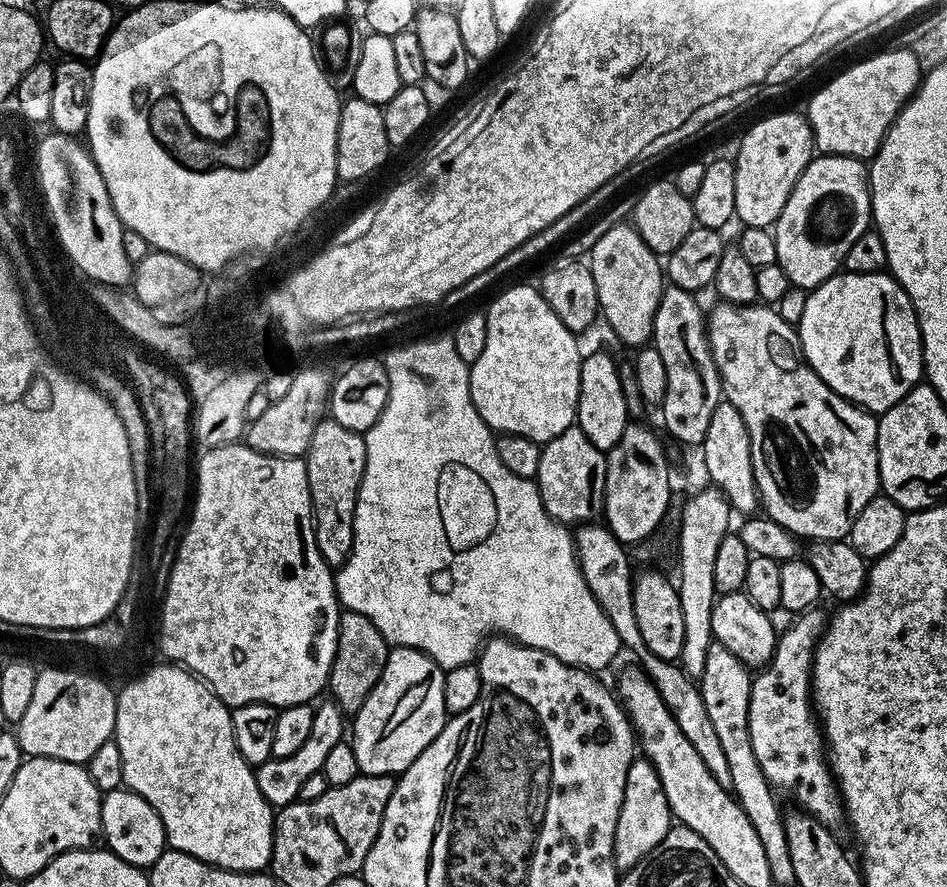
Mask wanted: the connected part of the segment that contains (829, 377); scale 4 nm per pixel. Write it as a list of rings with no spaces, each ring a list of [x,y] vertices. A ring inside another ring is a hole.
[[[841,271],[811,289],[806,298],[806,310],[798,325],[804,359],[819,374],[822,382],[857,408],[882,414],[902,399],[915,384],[921,383],[924,371],[924,346],[920,342],[920,327],[916,311],[906,290],[887,271],[874,274],[854,274]]]

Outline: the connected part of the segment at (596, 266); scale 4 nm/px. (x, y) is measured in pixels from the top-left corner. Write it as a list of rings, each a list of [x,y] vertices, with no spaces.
[[[628,222],[616,224],[603,234],[592,248],[590,253],[590,267],[594,274],[594,286],[598,286],[598,302],[602,320],[612,327],[612,332],[624,344],[629,344],[632,350],[647,345],[652,338],[654,314],[660,305],[660,299],[666,287],[666,272],[662,267],[661,257],[642,242],[638,230]]]

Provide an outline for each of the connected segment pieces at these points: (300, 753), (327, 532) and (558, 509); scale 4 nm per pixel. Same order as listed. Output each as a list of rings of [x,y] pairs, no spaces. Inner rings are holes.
[[[331,698],[325,700],[325,704],[315,705],[316,713],[314,714],[314,726],[310,730],[310,738],[306,738],[306,743],[299,750],[294,750],[294,754],[286,758],[273,756],[272,759],[255,769],[258,790],[262,790],[262,798],[266,798],[266,802],[272,805],[273,809],[279,810],[288,804],[296,803],[300,799],[300,791],[302,785],[306,783],[306,778],[323,772],[330,750],[345,739],[346,717],[344,713],[340,711],[340,706],[335,700]]]
[[[333,418],[321,420],[314,430],[314,438],[310,438],[304,465],[312,499],[316,545],[329,568],[338,570],[347,562],[354,542],[354,510],[366,466],[363,435],[346,429]]]
[[[578,426],[562,430],[540,449],[538,474],[534,477],[542,506],[565,526],[590,524],[601,519],[606,494],[607,455]]]

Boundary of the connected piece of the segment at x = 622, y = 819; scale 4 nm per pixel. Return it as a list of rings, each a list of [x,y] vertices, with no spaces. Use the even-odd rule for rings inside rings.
[[[647,758],[633,760],[626,774],[626,790],[622,794],[622,810],[618,814],[618,826],[614,830],[614,858],[620,870],[633,868],[646,854],[666,838],[669,828],[673,827],[674,817],[666,802],[662,782]]]

